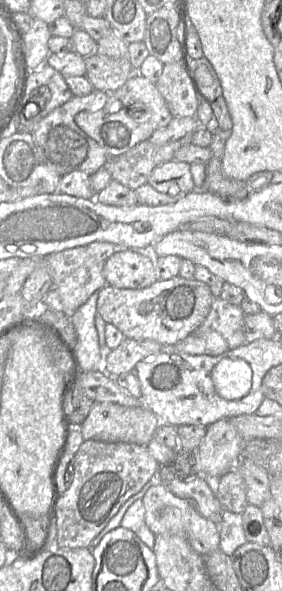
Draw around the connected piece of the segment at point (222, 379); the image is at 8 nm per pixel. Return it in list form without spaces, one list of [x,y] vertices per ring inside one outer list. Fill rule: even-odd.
[[[223,359],[215,365],[211,378],[216,392],[227,400],[246,396],[252,386],[252,370],[243,359]]]

